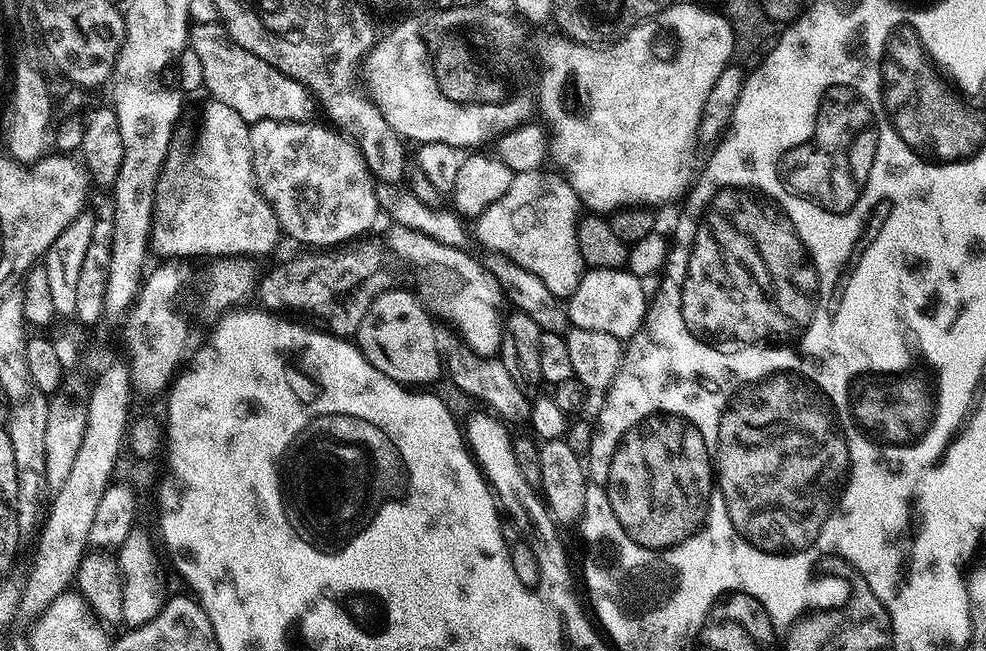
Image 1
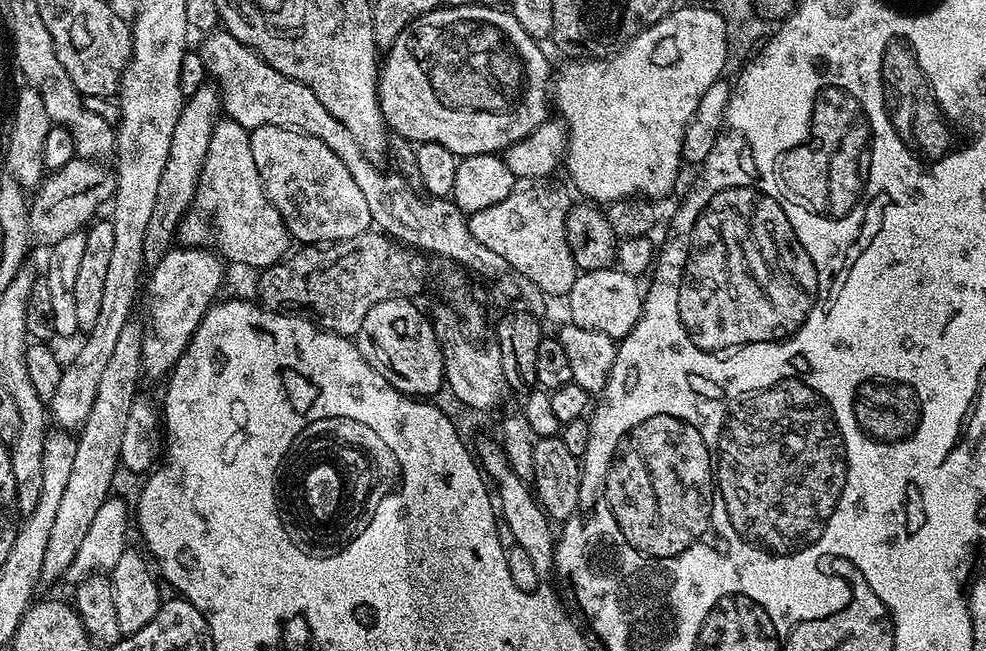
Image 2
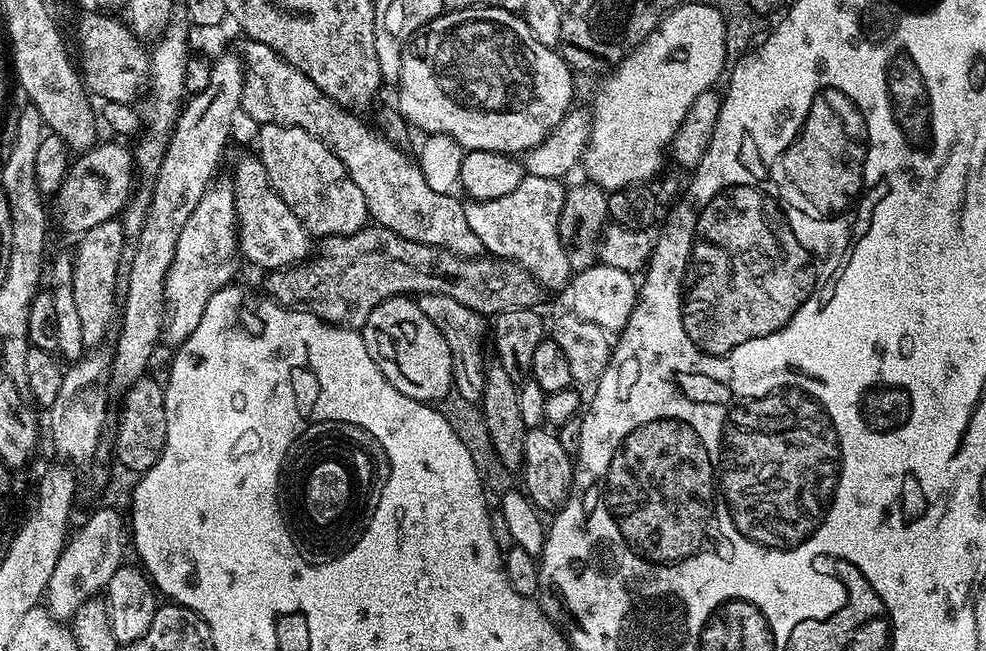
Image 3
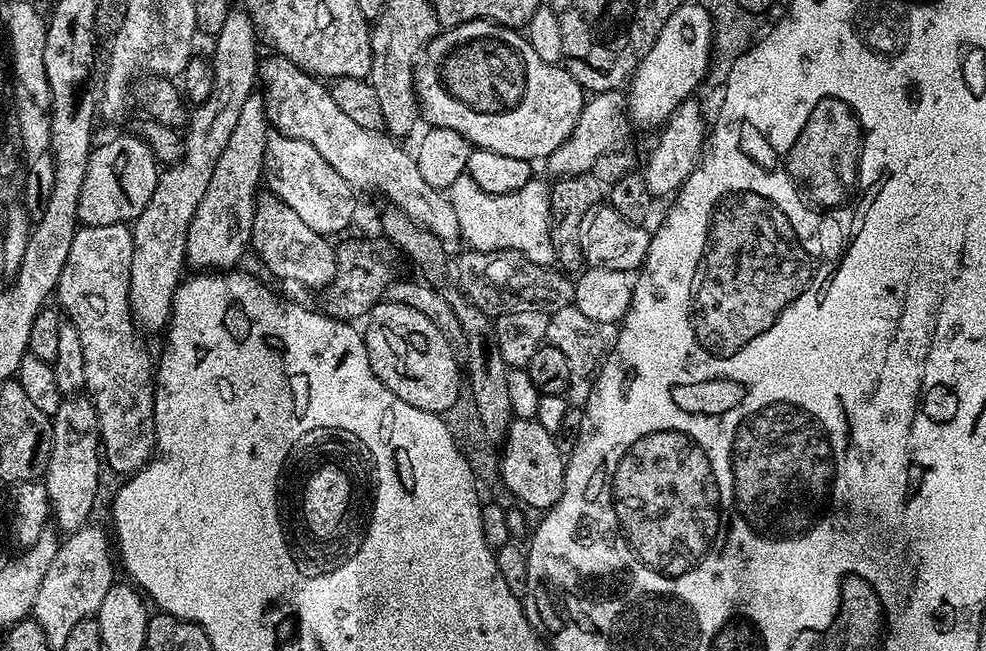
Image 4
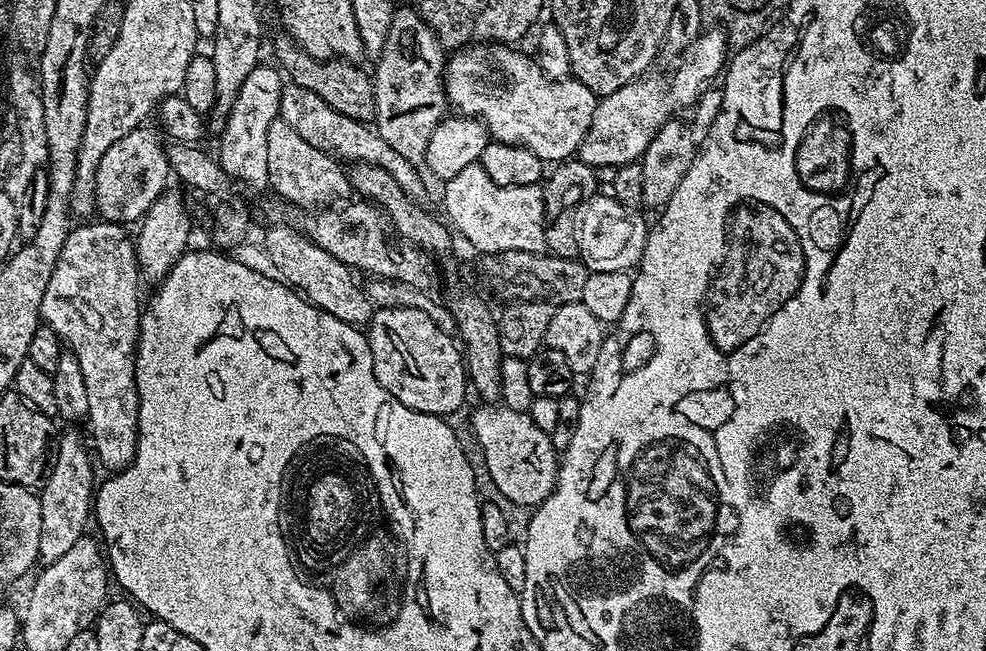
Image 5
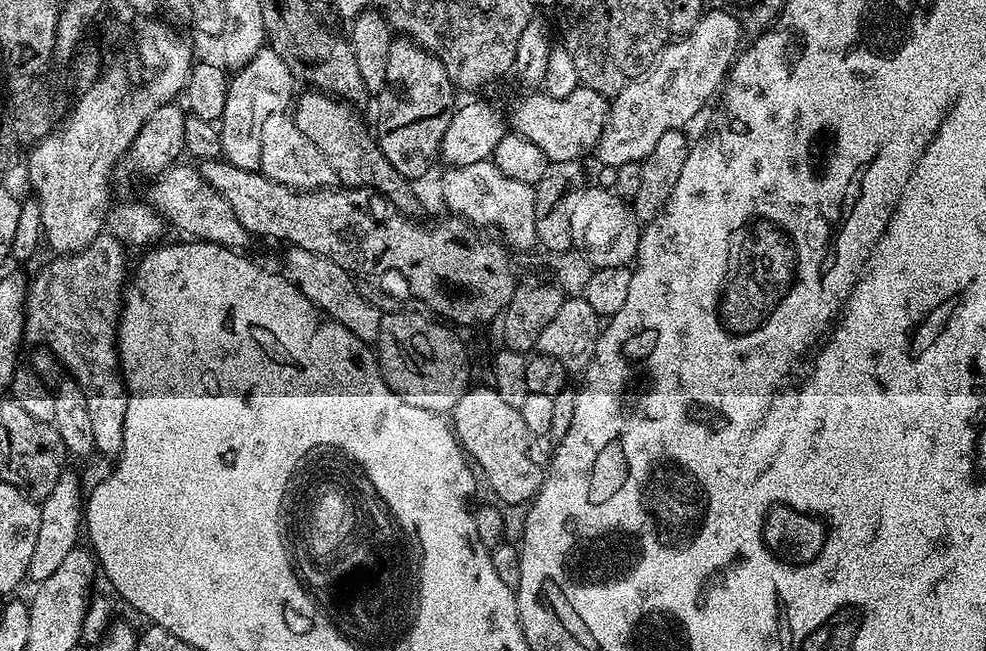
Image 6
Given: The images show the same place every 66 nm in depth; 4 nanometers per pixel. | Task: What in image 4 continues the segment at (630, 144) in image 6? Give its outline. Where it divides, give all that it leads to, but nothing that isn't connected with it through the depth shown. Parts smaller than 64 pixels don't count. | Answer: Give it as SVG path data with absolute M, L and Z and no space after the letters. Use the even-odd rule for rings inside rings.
M623 91L598 92L589 95L584 102L584 109L566 142L546 157L546 165L553 172L553 177L563 178L591 172L598 158L608 156L611 148L616 148L628 136L630 121L626 111L626 96Z

